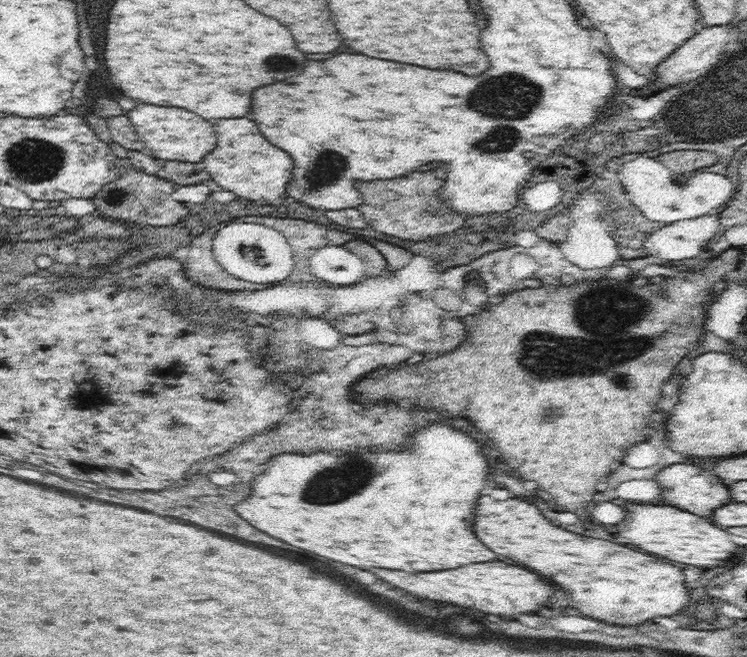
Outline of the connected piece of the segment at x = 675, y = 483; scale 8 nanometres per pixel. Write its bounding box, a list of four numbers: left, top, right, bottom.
[656,464,730,520]

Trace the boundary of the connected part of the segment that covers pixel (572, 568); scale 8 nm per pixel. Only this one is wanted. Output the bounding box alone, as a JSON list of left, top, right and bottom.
[474,496,688,624]

